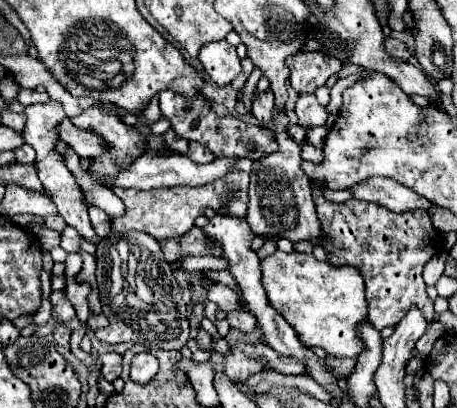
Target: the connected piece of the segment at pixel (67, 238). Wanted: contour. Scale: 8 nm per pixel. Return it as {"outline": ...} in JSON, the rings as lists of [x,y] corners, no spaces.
{"outline":[[[66,225],[64,231],[62,231],[62,243],[60,243],[60,247],[66,253],[76,253],[80,249],[80,233],[74,227]]]}

